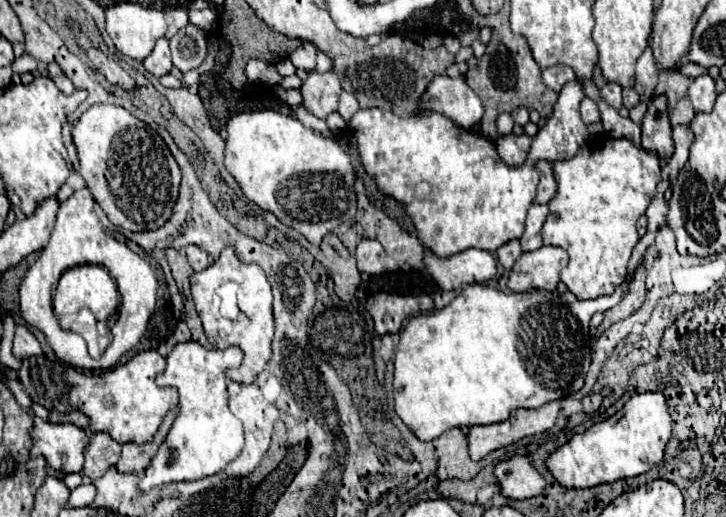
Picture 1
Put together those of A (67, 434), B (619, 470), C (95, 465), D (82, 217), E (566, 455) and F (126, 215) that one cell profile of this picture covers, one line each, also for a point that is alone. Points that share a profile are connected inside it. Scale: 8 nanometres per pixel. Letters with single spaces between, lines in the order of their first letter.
A
B E
C
D
F

